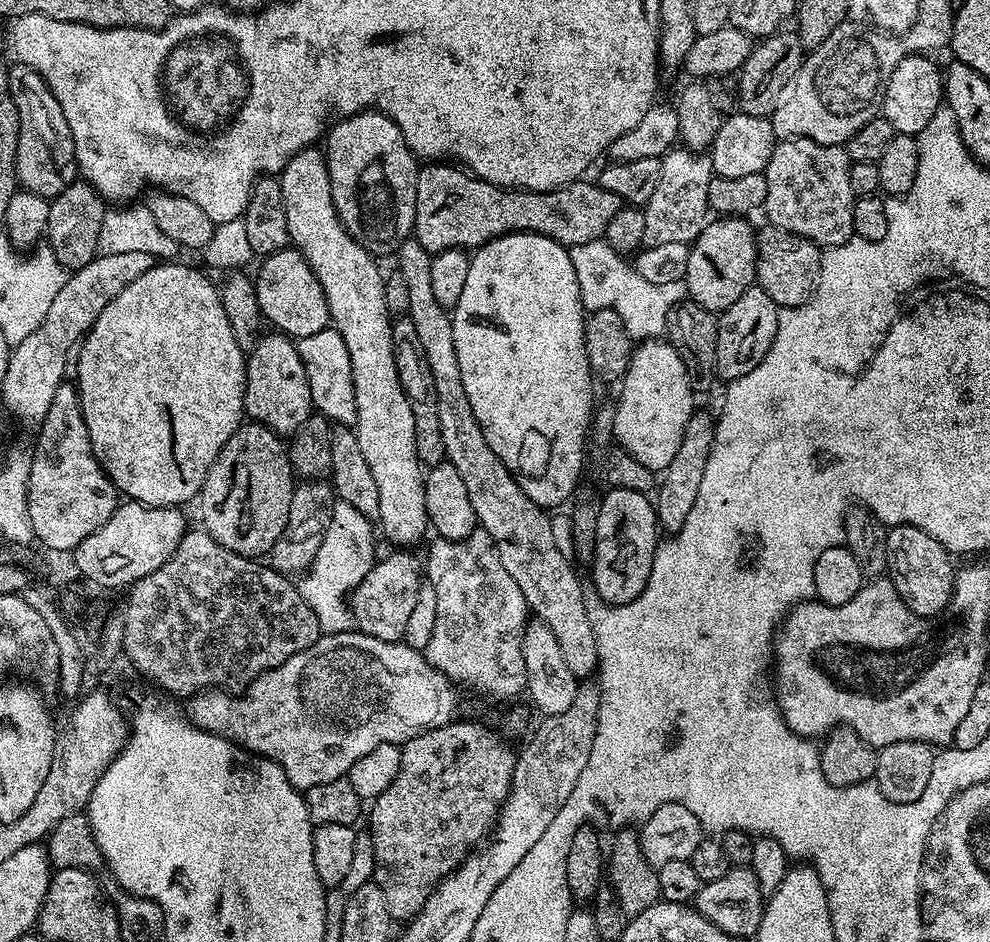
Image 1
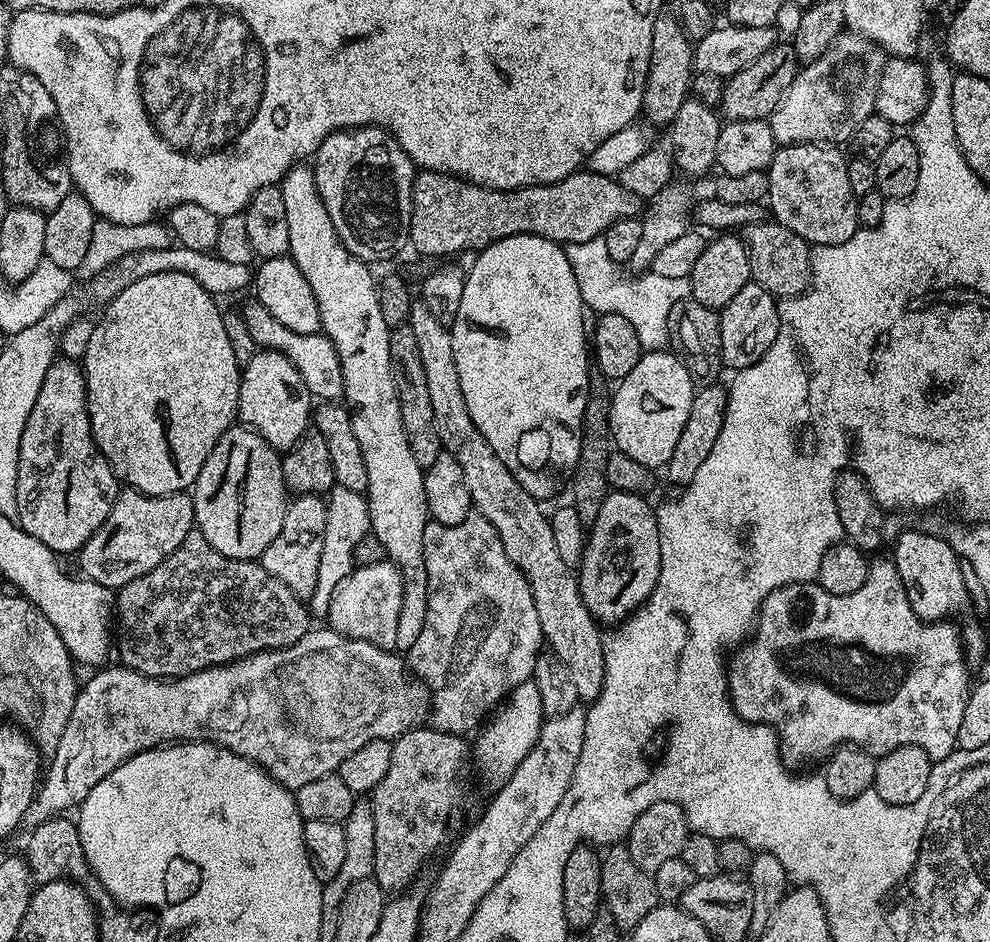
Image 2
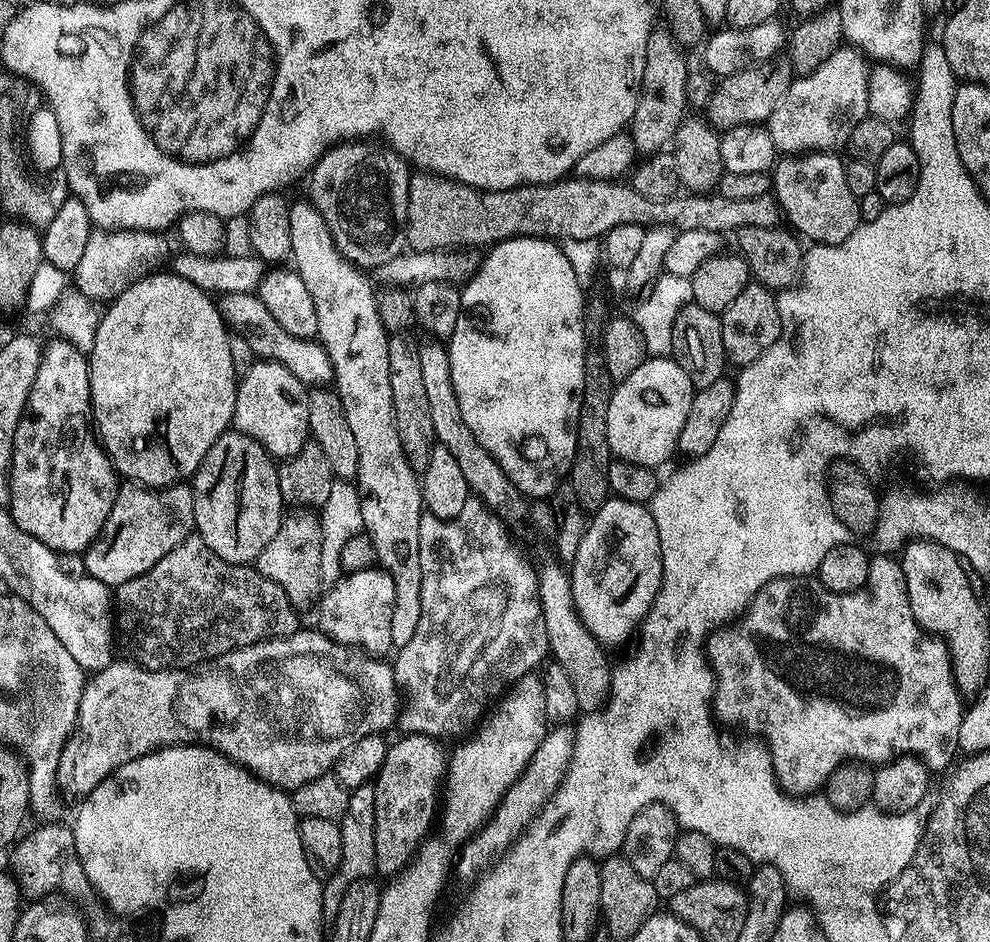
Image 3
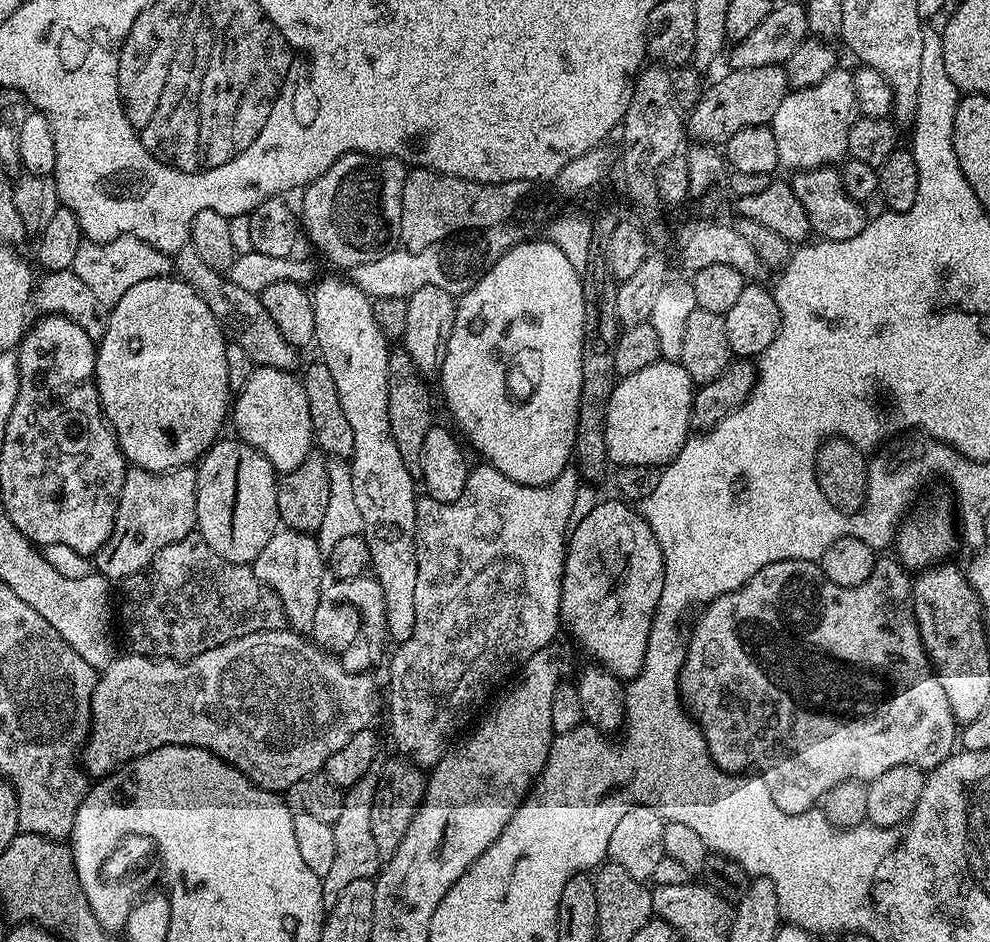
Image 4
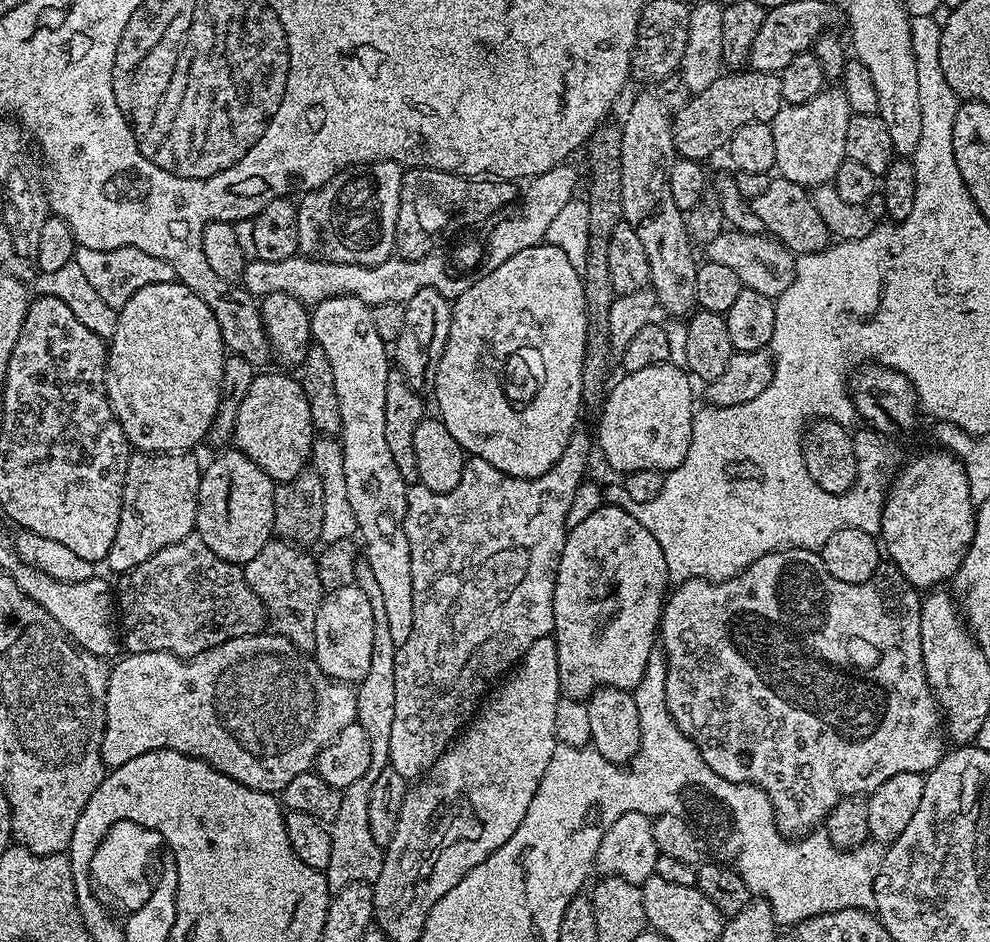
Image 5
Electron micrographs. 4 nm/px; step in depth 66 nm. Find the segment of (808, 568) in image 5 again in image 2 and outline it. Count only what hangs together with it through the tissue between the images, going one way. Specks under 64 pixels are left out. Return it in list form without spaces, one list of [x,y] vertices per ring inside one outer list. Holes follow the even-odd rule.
[[[891,558],[871,561],[866,582],[854,590],[849,596],[830,594],[818,582],[807,584],[787,584],[775,588],[760,602],[760,614],[756,618],[754,631],[742,644],[731,653],[727,661],[728,669],[728,701],[734,711],[750,724],[768,724],[780,739],[780,755],[785,764],[795,766],[804,764],[807,760],[827,761],[828,757],[841,746],[861,748],[873,758],[890,754],[890,750],[898,750],[902,746],[918,746],[926,750],[933,762],[947,760],[957,751],[958,725],[962,722],[962,710],[966,710],[966,700],[970,691],[969,669],[966,667],[966,657],[961,633],[950,622],[929,622],[918,618],[910,606],[910,598],[906,598],[906,586],[896,569],[896,562]]]

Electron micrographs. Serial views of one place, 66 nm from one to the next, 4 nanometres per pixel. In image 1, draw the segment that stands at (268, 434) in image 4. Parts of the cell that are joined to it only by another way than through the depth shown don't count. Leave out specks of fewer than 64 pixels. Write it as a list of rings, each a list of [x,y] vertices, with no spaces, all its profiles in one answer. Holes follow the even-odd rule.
[[[283,334],[271,335],[261,335],[256,349],[247,353],[248,380],[244,384],[244,414],[249,421],[266,426],[277,436],[291,438],[298,426],[302,426],[302,422],[313,415],[311,380],[306,378],[306,366],[302,366],[301,349]]]

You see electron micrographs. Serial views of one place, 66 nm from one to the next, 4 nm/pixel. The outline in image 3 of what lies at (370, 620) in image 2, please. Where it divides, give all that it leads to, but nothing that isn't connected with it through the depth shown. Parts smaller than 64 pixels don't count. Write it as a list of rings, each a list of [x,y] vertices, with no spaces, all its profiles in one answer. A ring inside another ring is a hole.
[[[379,567],[364,568],[361,572],[341,575],[321,595],[318,602],[320,612],[319,631],[339,644],[359,646],[369,655],[377,658],[387,657],[393,651],[391,619],[394,608],[394,582],[387,572]]]

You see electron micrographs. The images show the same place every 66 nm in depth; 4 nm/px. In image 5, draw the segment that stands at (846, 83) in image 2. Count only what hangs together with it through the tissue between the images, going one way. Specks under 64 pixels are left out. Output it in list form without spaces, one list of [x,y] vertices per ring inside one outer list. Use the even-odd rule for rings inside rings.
[[[825,87],[810,102],[785,104],[778,110],[771,126],[774,134],[775,171],[781,177],[809,190],[831,185],[838,166],[846,158],[846,126],[854,115],[843,90]]]

